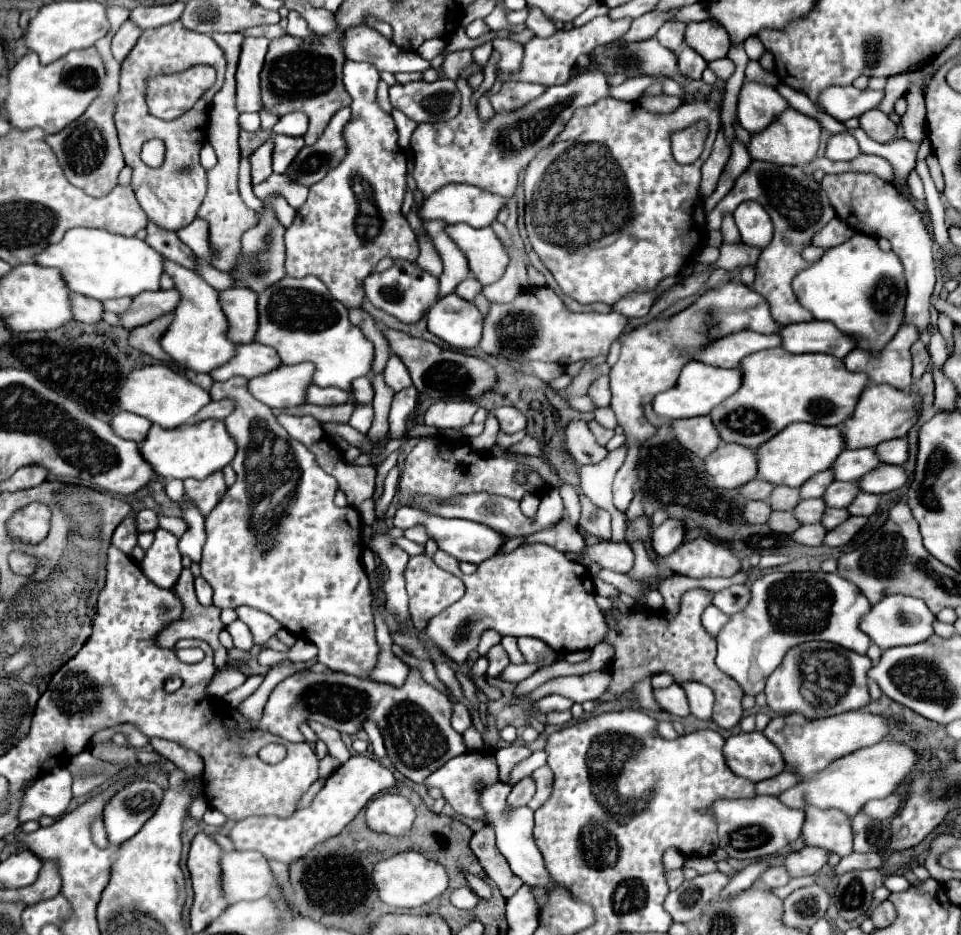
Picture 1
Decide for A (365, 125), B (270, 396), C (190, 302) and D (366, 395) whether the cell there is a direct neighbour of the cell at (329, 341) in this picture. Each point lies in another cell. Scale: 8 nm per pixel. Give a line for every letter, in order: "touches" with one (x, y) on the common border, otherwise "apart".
A: touches (324, 284)
B: touches (303, 362)
C: apart
D: touches (354, 379)

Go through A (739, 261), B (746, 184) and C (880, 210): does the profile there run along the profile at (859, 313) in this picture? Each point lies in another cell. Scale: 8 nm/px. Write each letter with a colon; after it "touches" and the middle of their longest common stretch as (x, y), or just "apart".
A: apart
B: touches (796, 295)
C: touches (904, 282)

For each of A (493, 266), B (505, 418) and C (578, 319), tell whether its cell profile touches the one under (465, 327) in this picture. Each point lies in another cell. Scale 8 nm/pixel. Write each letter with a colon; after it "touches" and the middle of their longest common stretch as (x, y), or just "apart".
A: apart
B: apart
C: touches (481, 330)

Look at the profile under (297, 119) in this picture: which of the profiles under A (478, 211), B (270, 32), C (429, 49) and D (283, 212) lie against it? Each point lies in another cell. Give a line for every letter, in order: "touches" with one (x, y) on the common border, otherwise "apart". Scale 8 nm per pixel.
A: apart
B: apart
C: apart
D: apart

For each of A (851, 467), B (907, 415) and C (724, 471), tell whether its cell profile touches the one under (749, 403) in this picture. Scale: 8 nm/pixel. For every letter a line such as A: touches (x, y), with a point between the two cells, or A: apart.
A: apart
B: touches (854, 405)
C: touches (739, 444)

